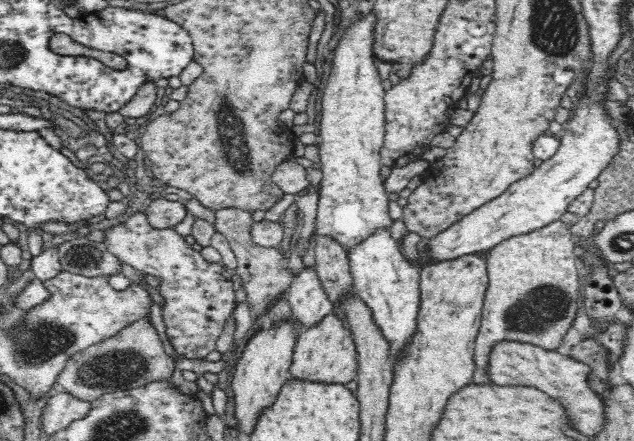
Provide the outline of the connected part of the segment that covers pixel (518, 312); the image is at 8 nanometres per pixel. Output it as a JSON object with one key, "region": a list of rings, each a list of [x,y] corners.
{"region":[[[556,220],[529,232],[503,240],[494,248],[482,254],[488,270],[488,288],[482,307],[482,318],[477,337],[475,338],[473,382],[476,384],[492,383],[488,378],[489,354],[496,341],[514,340],[530,343],[546,350],[556,350],[572,328],[578,312],[578,290],[580,290],[580,267],[578,251],[574,244],[569,226]]]}

